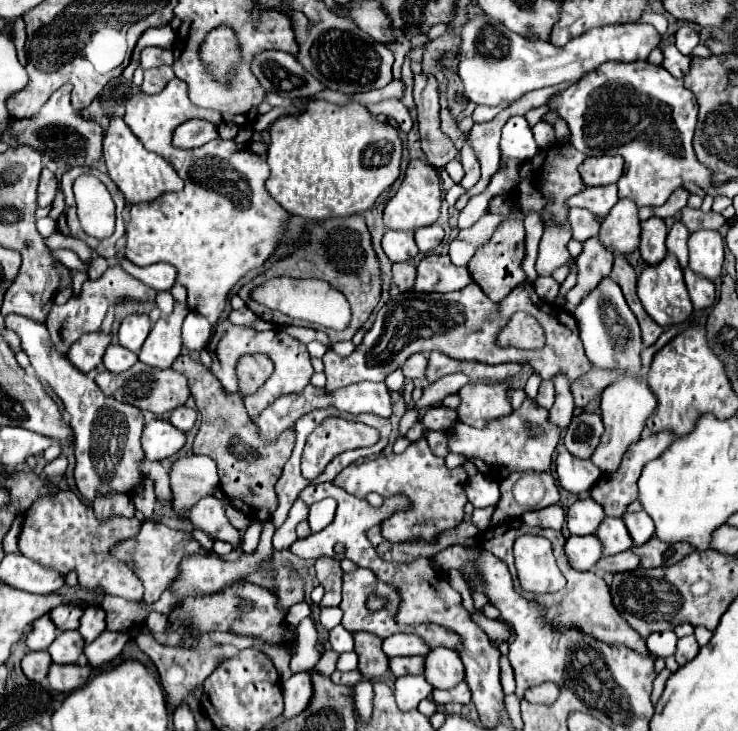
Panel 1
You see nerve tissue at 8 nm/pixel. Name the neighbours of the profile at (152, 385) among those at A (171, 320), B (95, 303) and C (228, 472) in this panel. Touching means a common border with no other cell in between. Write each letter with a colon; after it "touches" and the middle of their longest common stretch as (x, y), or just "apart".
A: touches (152, 366)
B: apart
C: touches (185, 377)

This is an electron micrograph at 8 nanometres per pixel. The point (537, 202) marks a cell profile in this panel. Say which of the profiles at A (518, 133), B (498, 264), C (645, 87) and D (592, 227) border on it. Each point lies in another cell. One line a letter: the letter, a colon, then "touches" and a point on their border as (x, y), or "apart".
A: touches (532, 156)
B: touches (510, 209)
C: touches (577, 148)
D: touches (569, 222)

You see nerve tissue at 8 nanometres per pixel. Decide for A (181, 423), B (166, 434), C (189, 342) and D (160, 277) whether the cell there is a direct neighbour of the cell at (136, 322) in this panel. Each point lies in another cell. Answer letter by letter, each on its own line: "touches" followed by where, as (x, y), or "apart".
A: apart
B: apart
C: apart
D: apart

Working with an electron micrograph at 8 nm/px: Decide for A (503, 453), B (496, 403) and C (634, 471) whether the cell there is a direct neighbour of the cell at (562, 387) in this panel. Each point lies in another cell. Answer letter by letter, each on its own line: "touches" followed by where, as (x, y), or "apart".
A: touches (552, 421)
B: apart
C: apart

